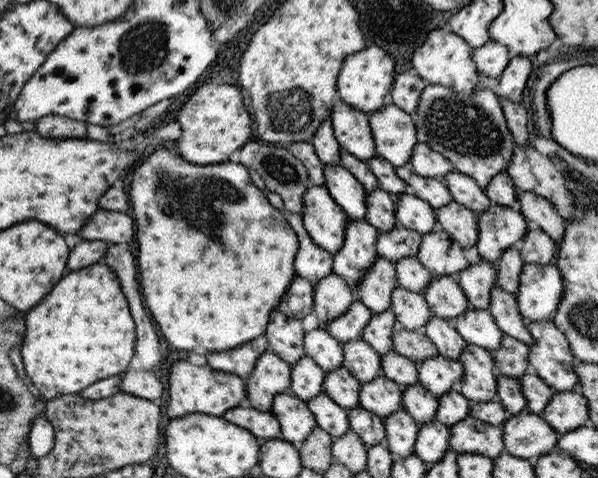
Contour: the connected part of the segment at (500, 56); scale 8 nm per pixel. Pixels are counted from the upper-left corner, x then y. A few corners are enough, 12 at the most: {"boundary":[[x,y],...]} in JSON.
{"boundary":[[491,40],[471,50],[476,70],[499,78],[509,58],[505,46]]}

